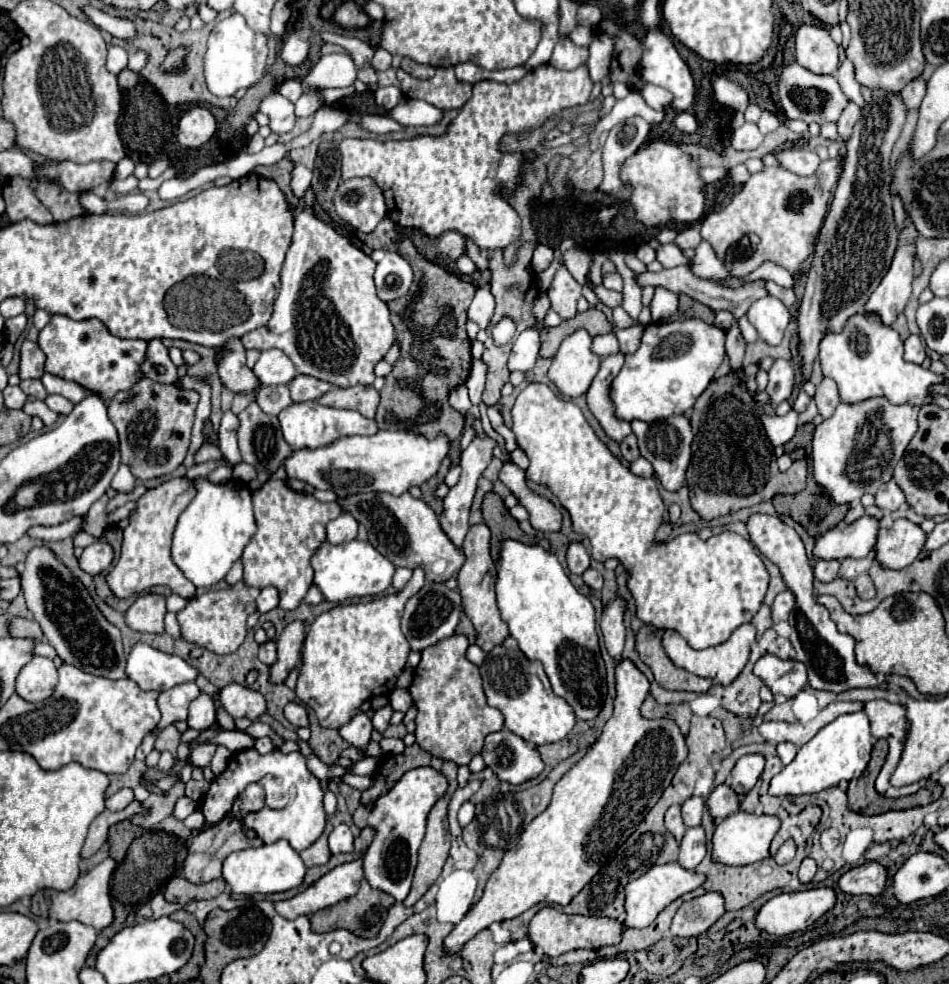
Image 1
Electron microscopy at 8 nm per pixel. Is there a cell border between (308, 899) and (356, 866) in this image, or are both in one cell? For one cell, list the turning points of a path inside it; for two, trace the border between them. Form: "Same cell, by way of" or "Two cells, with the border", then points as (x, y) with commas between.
Same cell, by way of (332, 881)

